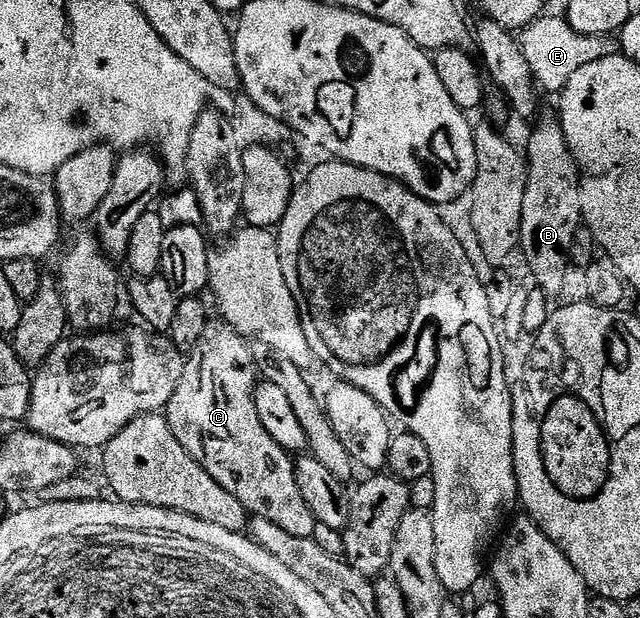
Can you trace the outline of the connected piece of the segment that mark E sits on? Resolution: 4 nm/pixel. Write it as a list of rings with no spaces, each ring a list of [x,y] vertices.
[[[541,16],[529,27],[525,28],[518,37],[522,52],[532,69],[535,82],[548,91],[562,92],[594,61],[599,62],[606,56],[606,47],[603,40],[577,34],[570,24],[561,16]]]

